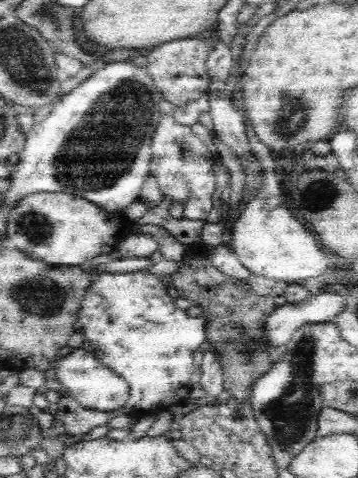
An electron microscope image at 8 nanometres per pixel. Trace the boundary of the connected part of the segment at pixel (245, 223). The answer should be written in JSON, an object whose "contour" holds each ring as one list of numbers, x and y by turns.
{"contour":[[235,106,241,114,246,126,247,138,255,157,261,161,261,169,265,171,265,186,263,190,252,198,238,216,232,226,232,244,239,261,251,274,261,275,275,281,283,281,288,284,303,282,309,278,317,278,331,268,331,263,325,258,324,250,317,246,313,234,309,234,299,220,283,206,283,192,279,187,279,181,275,178,273,159,276,154,265,144,259,141,254,126,250,122,247,110,244,106]]}

